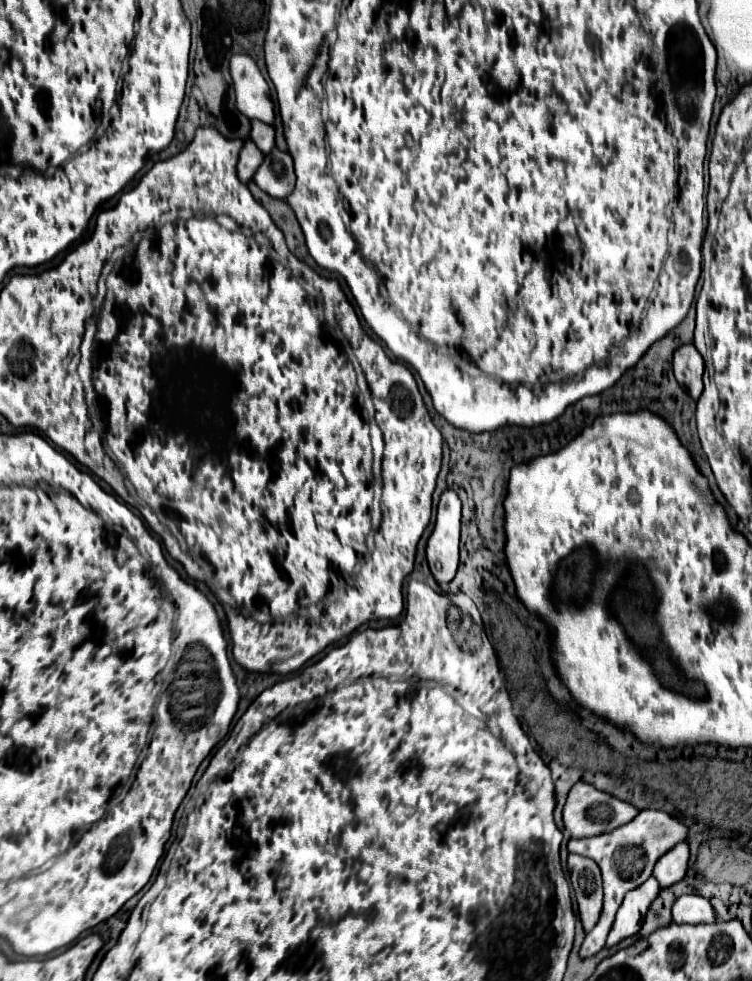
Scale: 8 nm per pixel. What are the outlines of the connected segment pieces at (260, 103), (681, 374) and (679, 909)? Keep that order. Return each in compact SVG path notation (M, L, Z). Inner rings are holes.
M234 55L230 59L230 73L236 89L236 107L250 119L274 123L274 103L270 99L270 89L262 77L256 61L250 55Z
M682 345L674 351L674 375L692 399L702 395L704 361L694 345Z
M682 895L674 903L672 921L690 923L690 925L714 923L716 921L716 911L710 905L710 901L704 899L702 895Z

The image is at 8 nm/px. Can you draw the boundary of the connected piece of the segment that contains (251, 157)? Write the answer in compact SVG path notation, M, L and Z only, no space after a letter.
M246 139L238 161L238 177L242 179L242 183L248 183L254 179L254 173L258 171L262 161L264 161L264 153L250 139Z

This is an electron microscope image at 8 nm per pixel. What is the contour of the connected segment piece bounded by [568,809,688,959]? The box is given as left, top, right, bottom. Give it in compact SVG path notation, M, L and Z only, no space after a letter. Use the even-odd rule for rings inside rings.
M646 809L646 811L640 811L624 827L618 827L616 831L610 831L610 833L604 833L598 837L590 837L590 839L570 839L568 841L568 851L594 859L598 863L598 867L602 869L602 879L604 879L604 909L602 909L602 915L600 915L600 921L596 923L596 927L590 933L586 933L586 939L580 947L580 959L588 959L604 947L608 931L614 923L614 915L616 915L624 895L630 889L636 889L638 885L642 885L652 875L656 861L664 853L668 853L674 845L678 845L686 839L688 839L688 827L682 821L678 821L676 817L672 817L664 811Z

